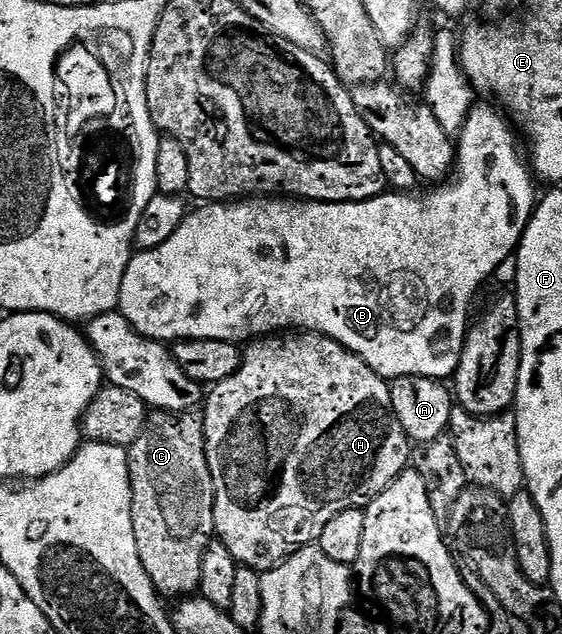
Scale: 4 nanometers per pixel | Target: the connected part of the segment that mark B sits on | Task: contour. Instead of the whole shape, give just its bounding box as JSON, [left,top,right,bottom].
[118,104,537,380]

